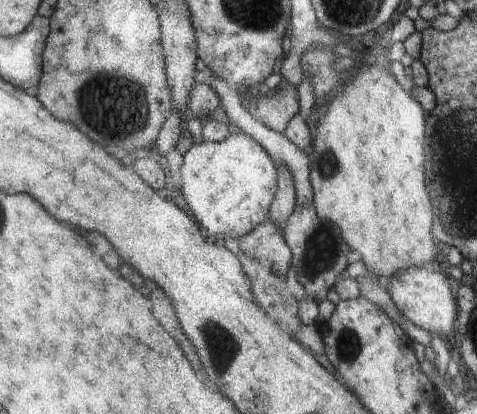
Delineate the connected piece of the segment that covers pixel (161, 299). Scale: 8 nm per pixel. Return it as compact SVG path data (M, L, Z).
M156 288L152 292L152 300L156 304L154 312L158 314L158 320L166 326L166 330L170 330L170 334L174 334L174 338L178 338L178 342L182 342L182 346L186 346L186 354L190 354L190 358L194 358L194 366L202 368L202 360L200 360L198 348L192 344L192 340L184 332L184 326L180 324L180 318L176 314L176 308L174 308L172 300L168 298L168 294L162 288Z

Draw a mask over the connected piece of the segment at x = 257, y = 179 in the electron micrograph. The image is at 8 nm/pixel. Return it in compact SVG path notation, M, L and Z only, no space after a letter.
M242 131L230 135L224 142L204 140L196 143L187 152L181 171L186 180L186 200L192 206L200 224L208 228L210 236L224 241L230 238L241 239L269 219L270 209L276 198L276 168L272 161L261 143Z

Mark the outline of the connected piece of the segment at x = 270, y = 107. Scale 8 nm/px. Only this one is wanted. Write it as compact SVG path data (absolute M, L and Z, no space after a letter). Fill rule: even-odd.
M275 84L275 93L272 97L264 97L256 102L254 109L258 110L262 122L272 130L282 134L289 120L299 114L299 104L296 87ZM276 84L279 90L276 90Z

